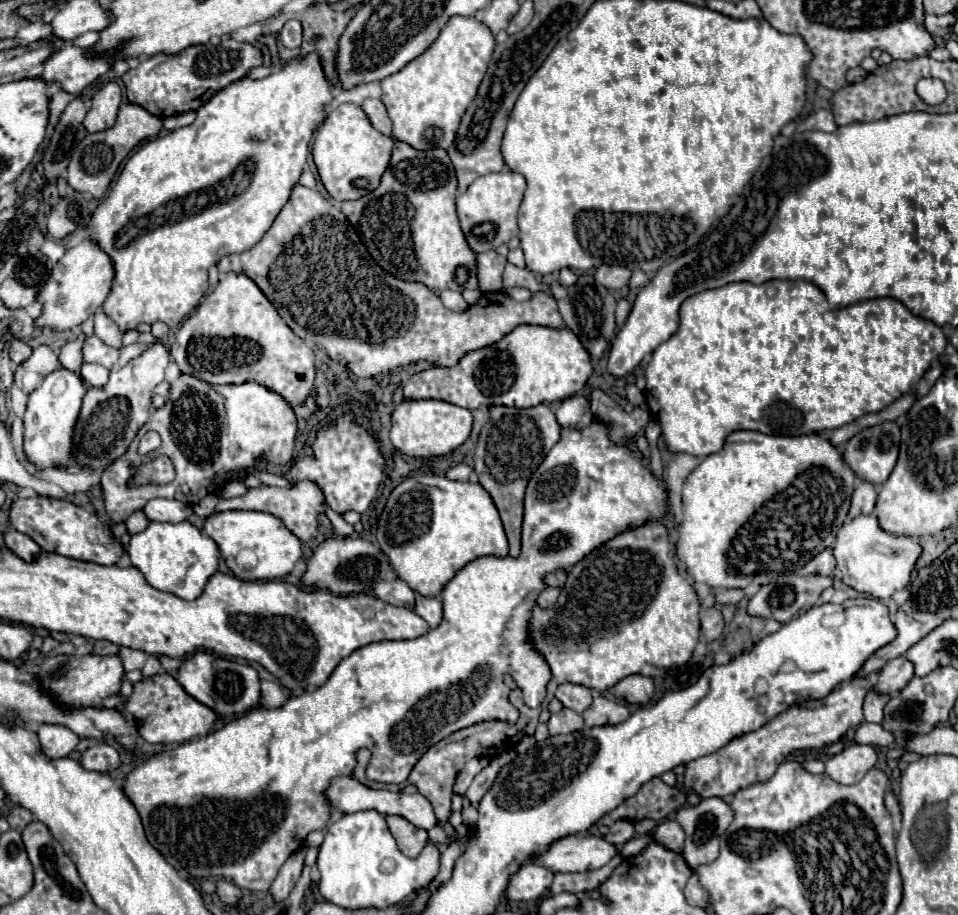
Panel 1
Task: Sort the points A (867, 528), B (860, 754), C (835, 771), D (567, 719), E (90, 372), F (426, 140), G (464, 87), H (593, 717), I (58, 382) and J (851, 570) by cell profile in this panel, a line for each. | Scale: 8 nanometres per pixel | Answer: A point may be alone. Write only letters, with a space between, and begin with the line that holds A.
A J
B C
D
E
F G
H
I

